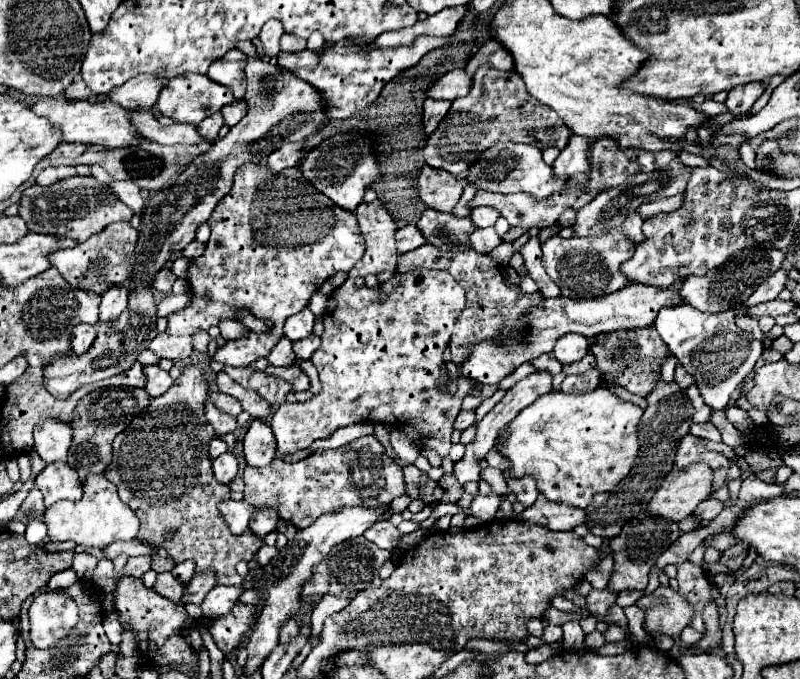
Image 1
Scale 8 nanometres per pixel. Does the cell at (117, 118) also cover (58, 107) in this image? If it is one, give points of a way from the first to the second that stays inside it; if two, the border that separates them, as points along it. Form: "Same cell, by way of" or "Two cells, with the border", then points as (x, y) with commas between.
Same cell, by way of (110, 117)

